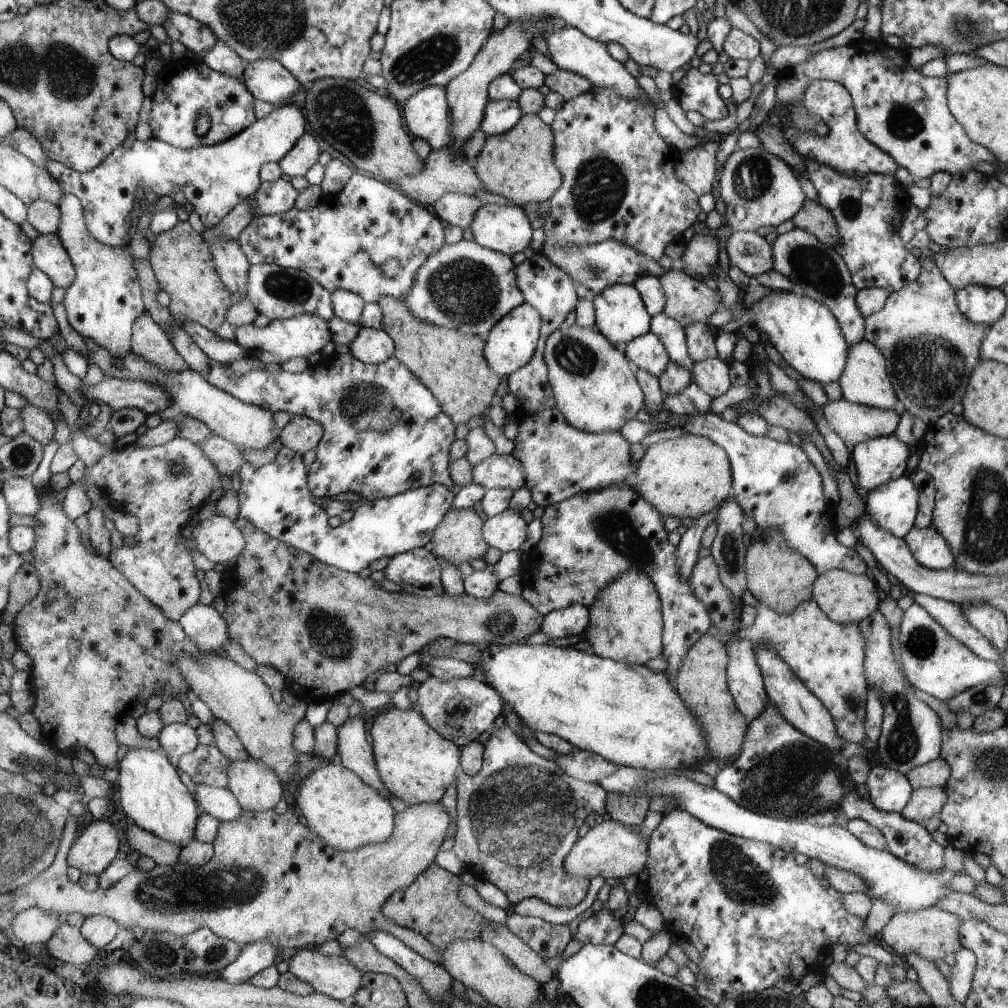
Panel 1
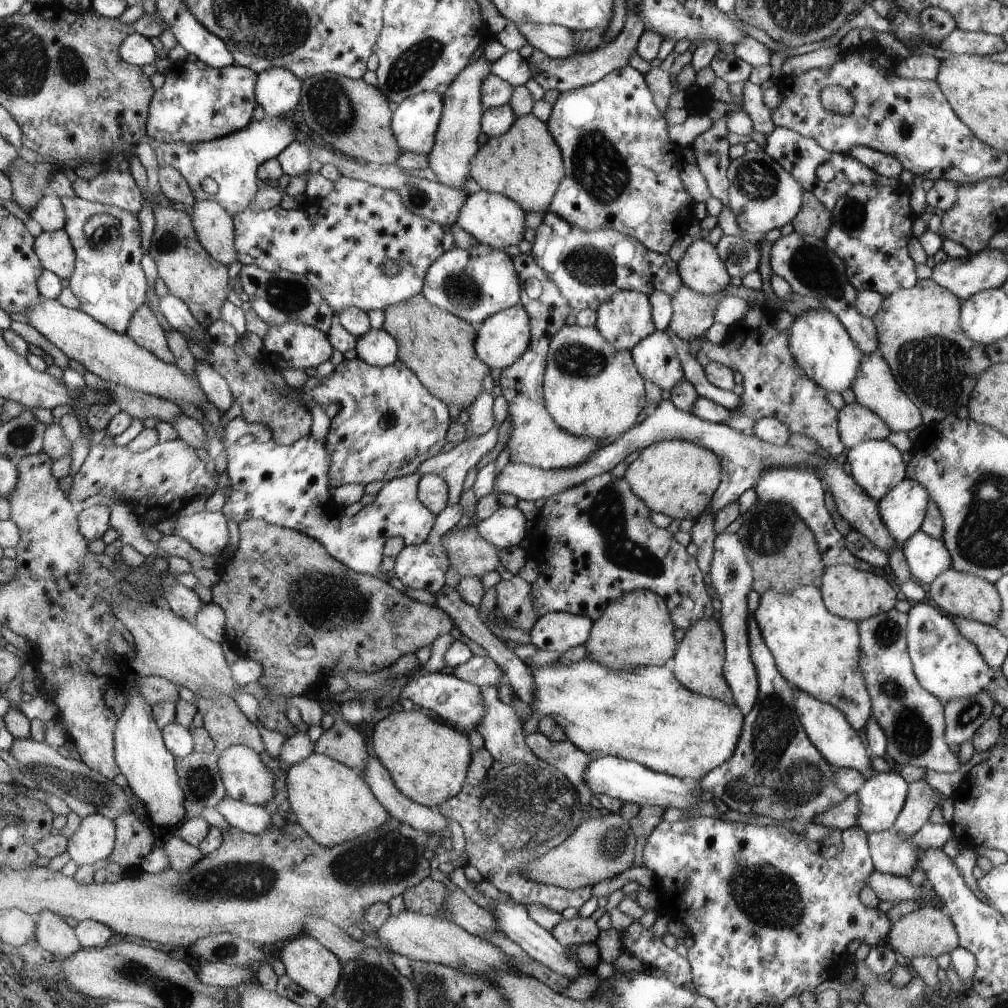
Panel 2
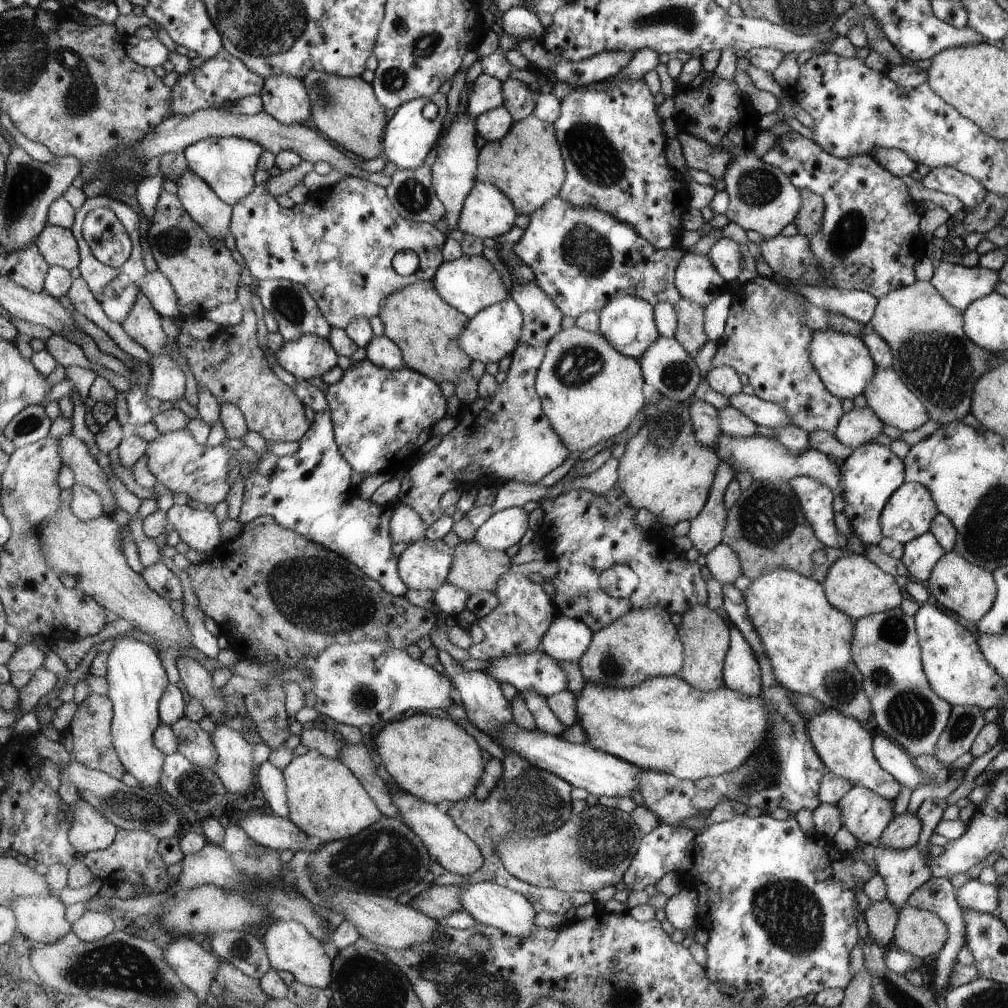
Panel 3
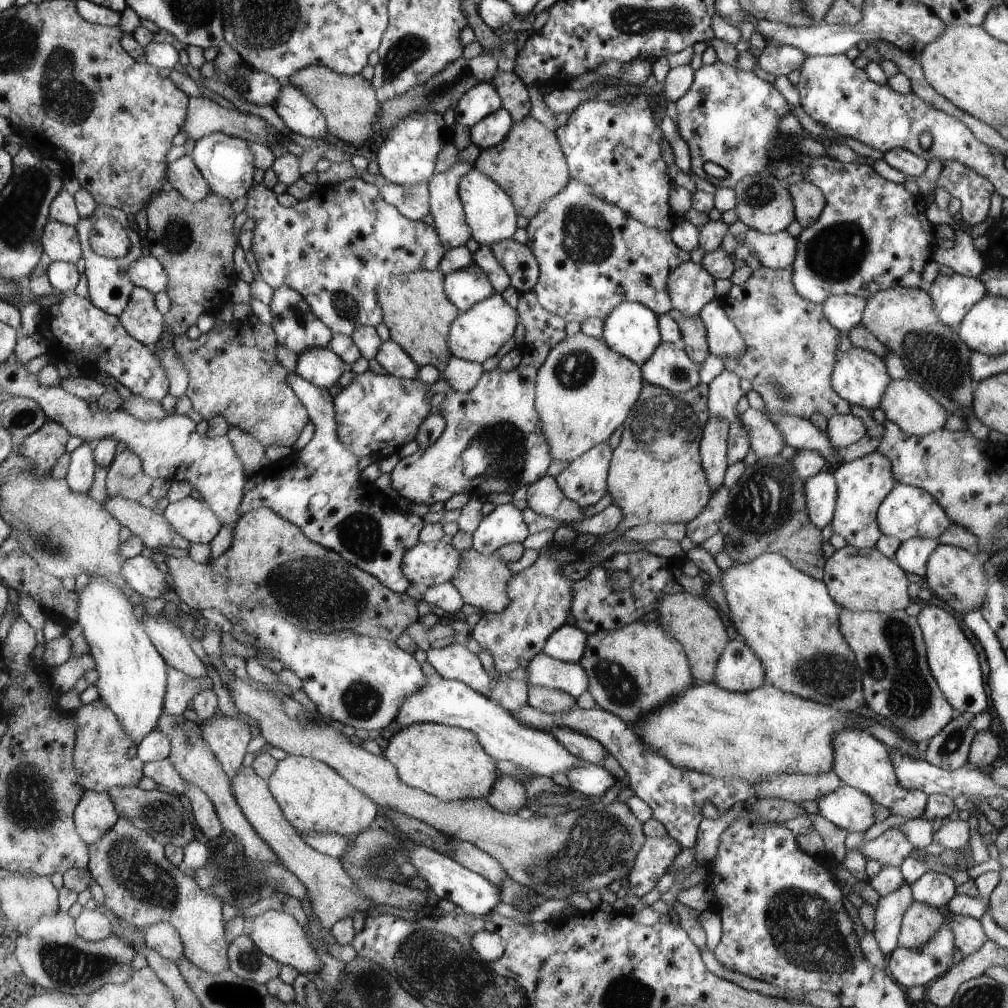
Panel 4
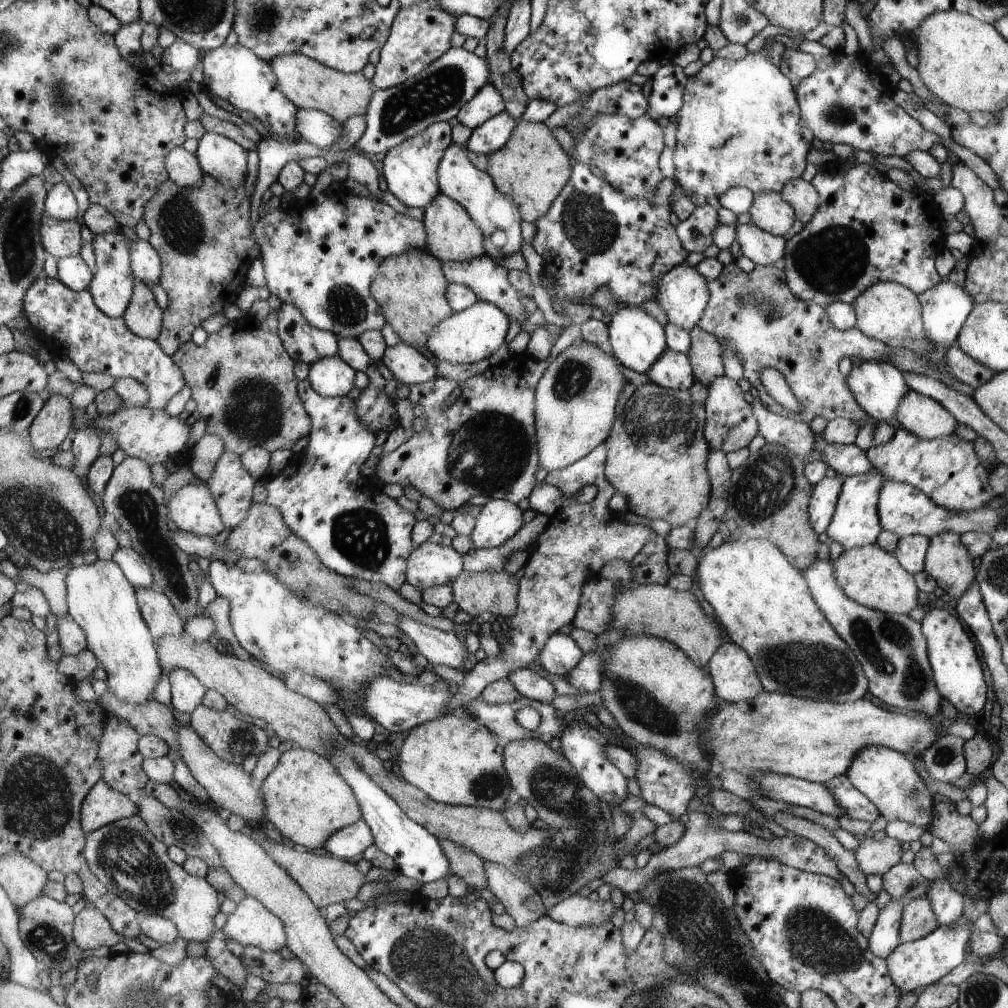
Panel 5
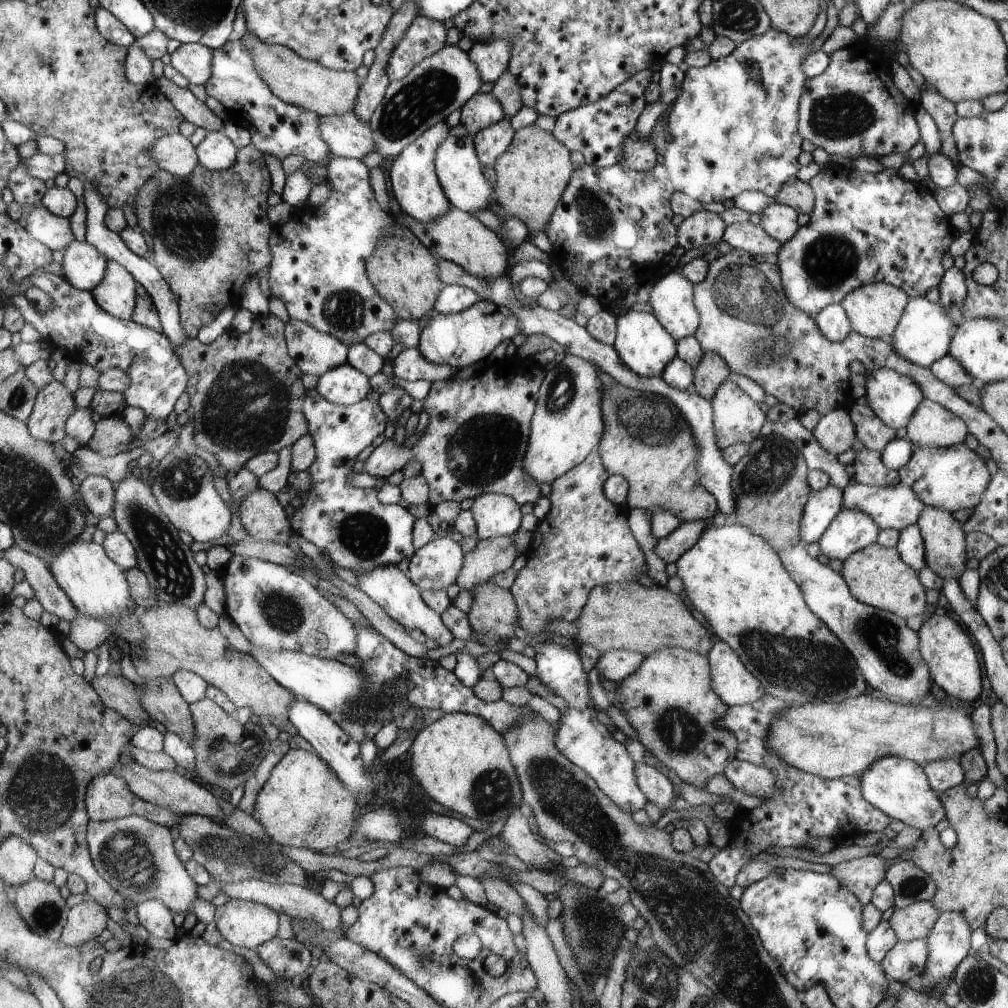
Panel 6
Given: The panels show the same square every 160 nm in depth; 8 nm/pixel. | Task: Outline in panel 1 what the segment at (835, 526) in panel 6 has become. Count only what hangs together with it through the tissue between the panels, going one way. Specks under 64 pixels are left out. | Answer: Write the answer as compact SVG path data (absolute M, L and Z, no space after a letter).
M895 435L858 443L851 456L859 485L871 491L878 485L907 474L906 462L910 455L910 447Z

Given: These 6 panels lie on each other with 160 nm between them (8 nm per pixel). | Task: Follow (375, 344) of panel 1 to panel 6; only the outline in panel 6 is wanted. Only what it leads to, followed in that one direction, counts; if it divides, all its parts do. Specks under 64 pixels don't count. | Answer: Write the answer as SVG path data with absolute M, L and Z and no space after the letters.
M418 347L405 348L393 360L394 377L415 382L425 380L434 384L440 380L449 380L455 371L450 366L438 366L428 362Z

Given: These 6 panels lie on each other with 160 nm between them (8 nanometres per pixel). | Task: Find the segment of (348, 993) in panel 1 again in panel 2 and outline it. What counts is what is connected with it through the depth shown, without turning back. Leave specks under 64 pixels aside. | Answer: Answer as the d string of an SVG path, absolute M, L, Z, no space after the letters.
M300 934L287 940L280 952L279 959L284 963L285 973L296 984L315 994L323 1002L332 998L343 975L342 960L337 955L332 954L332 951L329 951L318 939L308 934Z

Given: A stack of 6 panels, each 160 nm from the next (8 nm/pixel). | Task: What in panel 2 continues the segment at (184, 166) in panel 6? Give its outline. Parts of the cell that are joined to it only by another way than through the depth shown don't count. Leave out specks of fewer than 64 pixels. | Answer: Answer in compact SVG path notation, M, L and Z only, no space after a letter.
M196 201L192 206L192 222L199 241L213 259L224 266L238 261L235 247L233 218L219 204L212 201Z

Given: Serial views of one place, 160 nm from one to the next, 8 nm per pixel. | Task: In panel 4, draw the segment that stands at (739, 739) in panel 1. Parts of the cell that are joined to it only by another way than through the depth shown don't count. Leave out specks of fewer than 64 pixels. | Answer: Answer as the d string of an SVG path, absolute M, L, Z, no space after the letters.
M678 593L664 595L660 599L656 611L660 613L658 622L665 626L665 629L668 629L668 632L686 648L694 680L702 680L702 682L706 682L705 684L714 681L715 668L730 640L729 632L726 632L726 626L724 626L720 614L716 612L716 608L712 608L708 602L704 602L704 597Z

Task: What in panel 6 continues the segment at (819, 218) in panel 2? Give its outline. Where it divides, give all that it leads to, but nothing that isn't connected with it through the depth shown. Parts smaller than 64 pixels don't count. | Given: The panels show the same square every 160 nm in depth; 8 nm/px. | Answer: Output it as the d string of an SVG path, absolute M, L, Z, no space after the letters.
M796 177L790 178L790 180L778 190L775 202L790 206L793 210L796 210L798 215L810 214L815 204L814 190L812 190L808 183Z

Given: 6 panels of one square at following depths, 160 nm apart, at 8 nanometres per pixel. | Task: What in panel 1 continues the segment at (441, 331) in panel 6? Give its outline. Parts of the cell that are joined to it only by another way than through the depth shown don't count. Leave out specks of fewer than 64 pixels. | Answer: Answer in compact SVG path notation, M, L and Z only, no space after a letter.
M526 302L519 304L514 310L503 316L484 337L486 344L483 353L486 355L488 366L501 377L510 377L534 356L541 334L542 315L535 307Z

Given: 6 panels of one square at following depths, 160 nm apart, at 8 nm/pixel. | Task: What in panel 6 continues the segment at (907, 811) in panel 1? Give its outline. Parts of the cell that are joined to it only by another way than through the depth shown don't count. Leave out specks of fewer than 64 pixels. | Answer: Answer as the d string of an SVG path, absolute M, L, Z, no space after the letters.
M880 855L855 858L830 866L830 874L840 882L841 886L848 888L864 906L871 902L874 888L885 880L886 861Z

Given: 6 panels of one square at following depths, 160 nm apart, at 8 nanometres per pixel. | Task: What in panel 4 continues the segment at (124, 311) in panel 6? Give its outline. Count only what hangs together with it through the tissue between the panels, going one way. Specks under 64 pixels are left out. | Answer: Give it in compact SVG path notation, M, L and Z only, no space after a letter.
M96 205L95 212L96 216L106 215L107 217L115 218L126 229L128 238L130 239L130 250L124 258L107 259L106 257L97 255L90 246L89 236L93 218L81 218L74 226L78 231L78 240L82 243L82 253L85 260L84 273L88 279L89 301L99 307L100 310L117 317L127 308L131 293L134 292L135 286L130 280L128 267L132 261L138 260L142 256L142 250L140 250L140 236L134 232L135 226L133 225L132 218L123 210L108 205Z

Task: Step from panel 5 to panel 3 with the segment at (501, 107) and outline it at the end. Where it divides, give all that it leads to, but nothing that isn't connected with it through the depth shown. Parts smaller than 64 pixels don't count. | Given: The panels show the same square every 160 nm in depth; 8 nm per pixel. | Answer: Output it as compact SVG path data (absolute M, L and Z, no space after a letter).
M489 74L479 75L463 100L466 111L476 118L482 113L498 108L503 104L502 85L503 82Z

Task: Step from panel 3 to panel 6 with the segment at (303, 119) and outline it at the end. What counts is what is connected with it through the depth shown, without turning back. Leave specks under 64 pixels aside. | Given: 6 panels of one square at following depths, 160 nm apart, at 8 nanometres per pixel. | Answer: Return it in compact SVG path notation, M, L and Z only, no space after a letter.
M354 112L347 114L324 116L321 118L321 130L323 138L327 140L333 157L346 157L352 159L364 159L368 154L376 152L375 132L372 131L370 122L364 122Z

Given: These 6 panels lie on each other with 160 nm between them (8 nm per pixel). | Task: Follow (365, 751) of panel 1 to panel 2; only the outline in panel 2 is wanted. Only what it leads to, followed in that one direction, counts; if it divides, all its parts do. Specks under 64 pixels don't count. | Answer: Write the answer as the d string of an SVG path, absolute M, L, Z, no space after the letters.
M370 757L360 774L375 793L375 797L396 820L425 833L441 836L448 833L445 816L436 808L425 807L404 796L396 788L380 759Z

